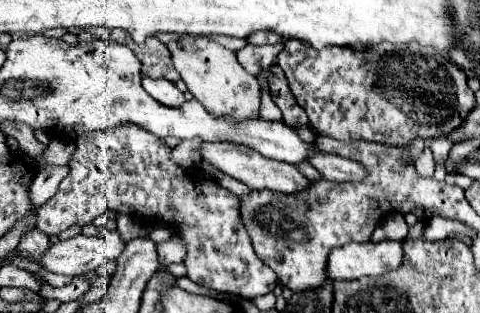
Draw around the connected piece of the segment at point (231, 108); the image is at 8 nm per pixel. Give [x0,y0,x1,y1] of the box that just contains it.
[168,35,260,119]

